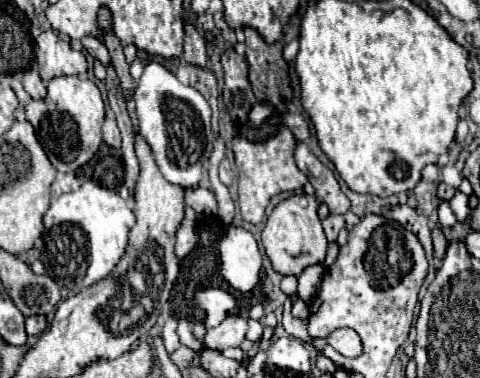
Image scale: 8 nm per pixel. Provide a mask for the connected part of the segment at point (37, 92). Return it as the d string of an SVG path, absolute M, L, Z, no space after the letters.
M29 69L29 71L23 73L23 87L25 87L25 91L27 91L33 99L45 99L47 89L45 89L45 85L43 85L37 69Z

